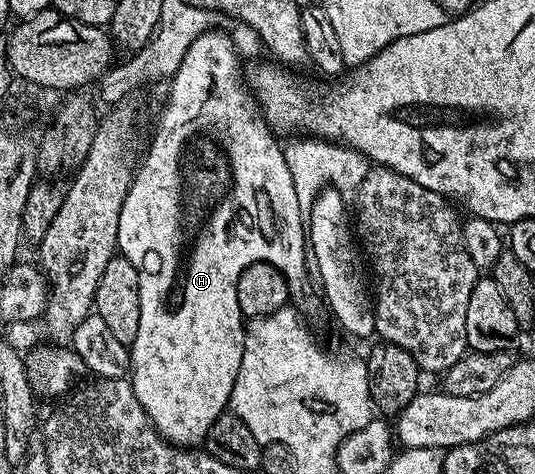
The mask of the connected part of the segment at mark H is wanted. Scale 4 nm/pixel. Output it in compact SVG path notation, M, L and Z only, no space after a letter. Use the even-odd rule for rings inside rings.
M215 30L198 34L167 87L169 97L161 108L157 129L149 140L149 149L144 149L136 165L127 196L123 199L119 213L117 247L120 255L125 256L139 274L139 334L135 334L135 342L129 348L129 367L135 398L139 398L139 406L143 406L149 420L157 428L157 433L170 444L197 446L204 441L207 430L211 430L211 422L215 422L215 418L219 418L219 414L229 408L231 390L239 374L239 362L243 362L246 321L239 310L237 297L239 274L243 274L243 270L255 262L278 266L303 263L307 260L307 224L303 219L299 198L295 198L295 182L291 182L291 170L287 170L284 147L280 143L277 145L278 137L261 115L261 106L247 83L246 73L241 73L241 60L233 49L231 37Z

